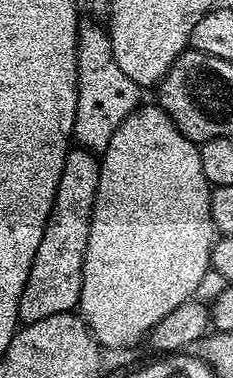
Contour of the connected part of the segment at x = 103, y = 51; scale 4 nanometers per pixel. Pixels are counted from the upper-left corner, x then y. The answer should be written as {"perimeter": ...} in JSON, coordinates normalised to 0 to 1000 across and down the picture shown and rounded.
{"perimeter":[[[356,61],[335,79],[330,111],[330,280],[313,362],[330,384],[403,407],[451,399],[485,352],[588,288],[601,249],[592,225],[498,169],[459,82]]]}

